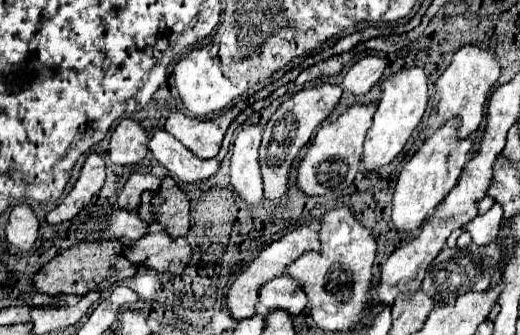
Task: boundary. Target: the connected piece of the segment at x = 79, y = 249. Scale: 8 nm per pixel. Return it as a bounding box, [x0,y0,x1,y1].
[33,241,137,295]

